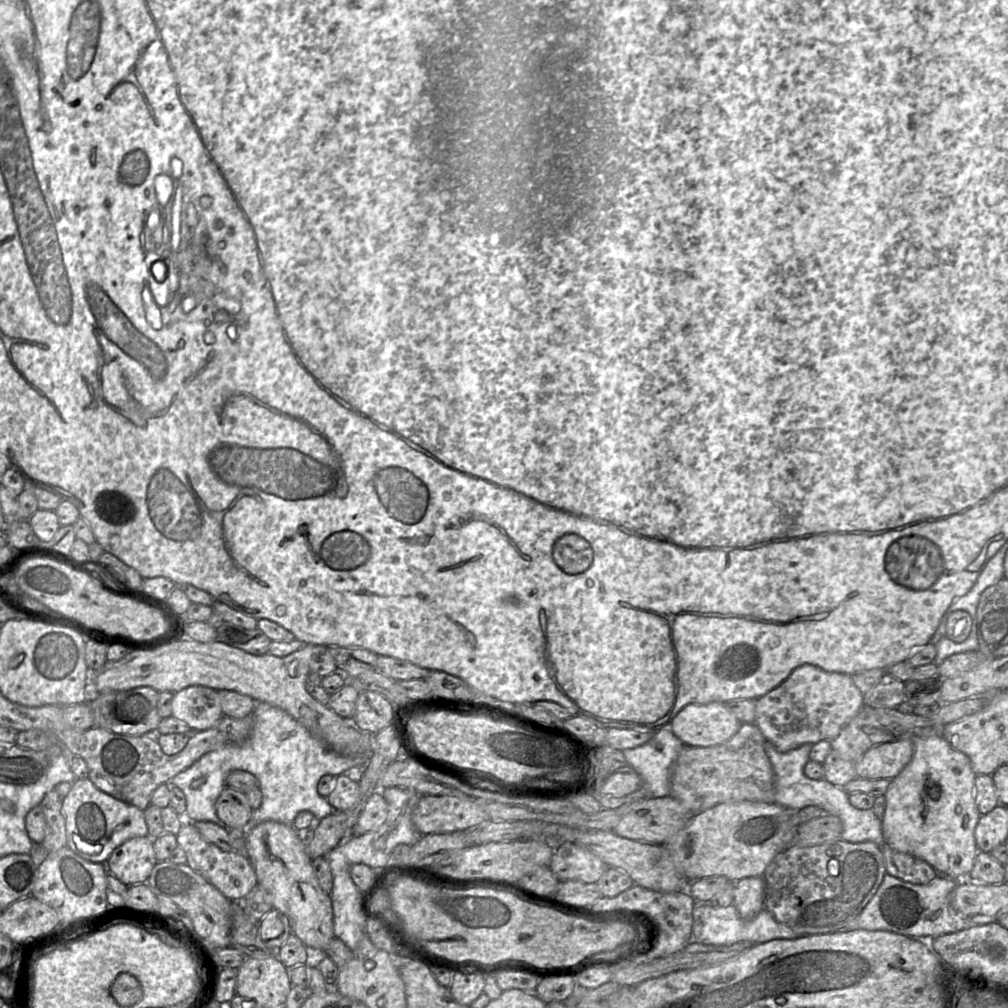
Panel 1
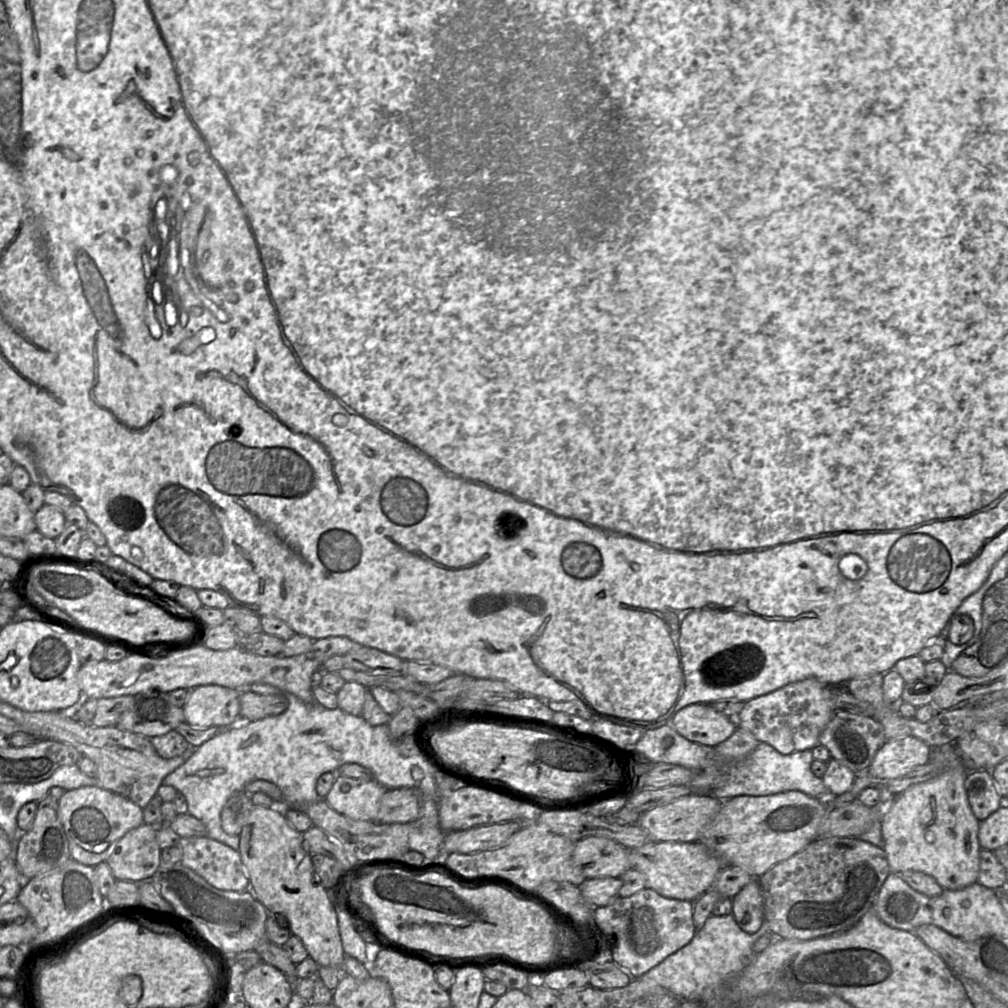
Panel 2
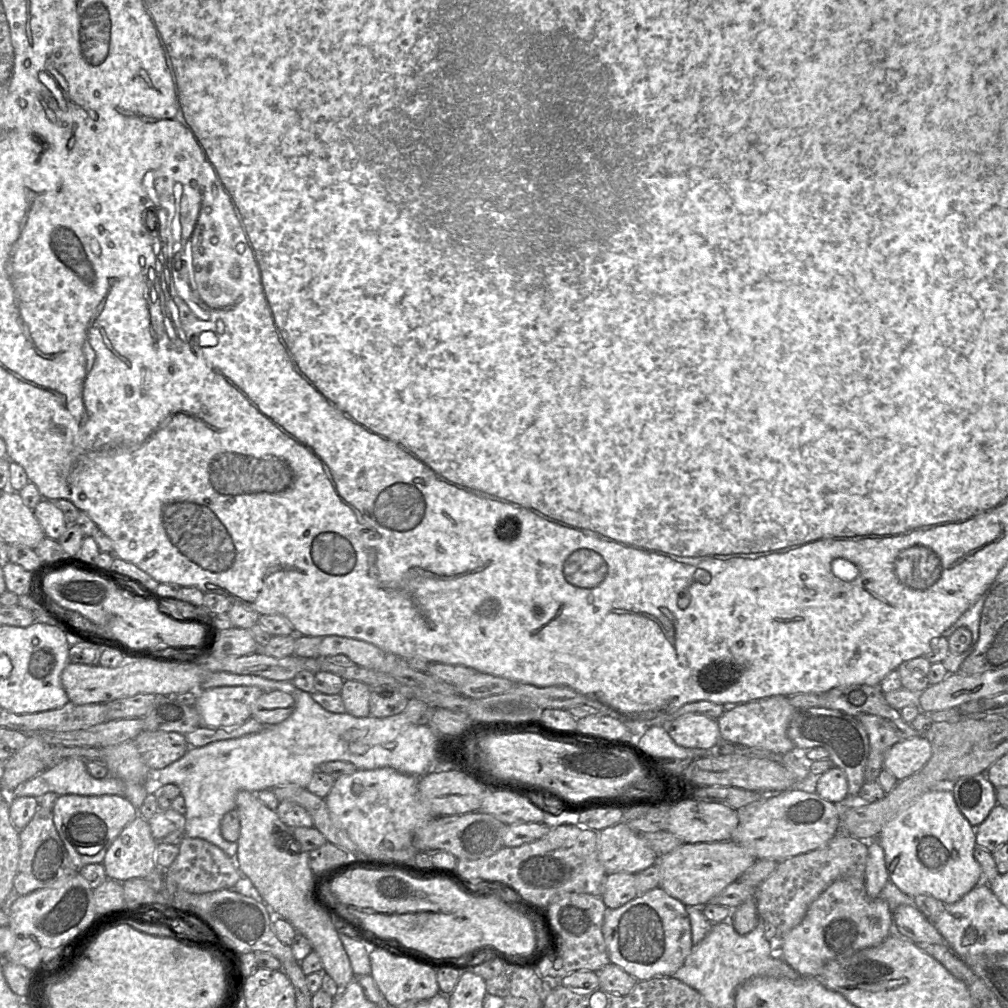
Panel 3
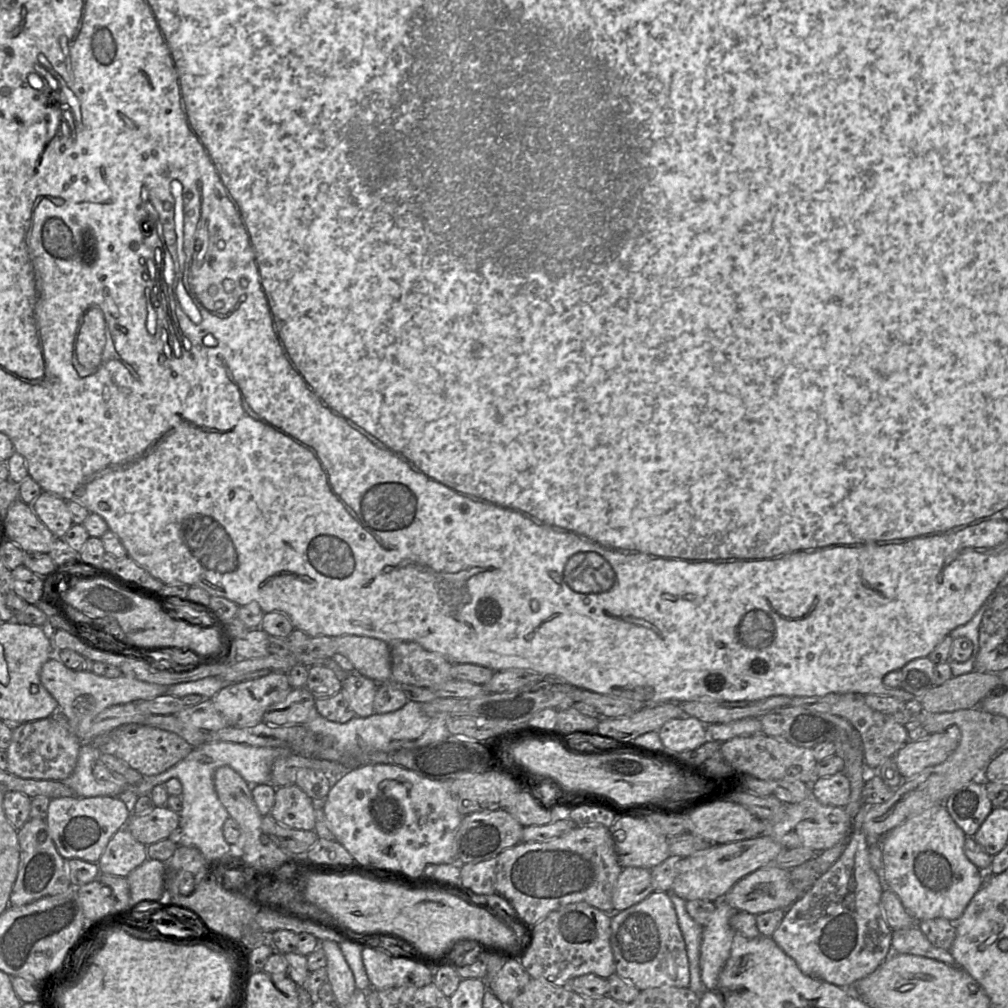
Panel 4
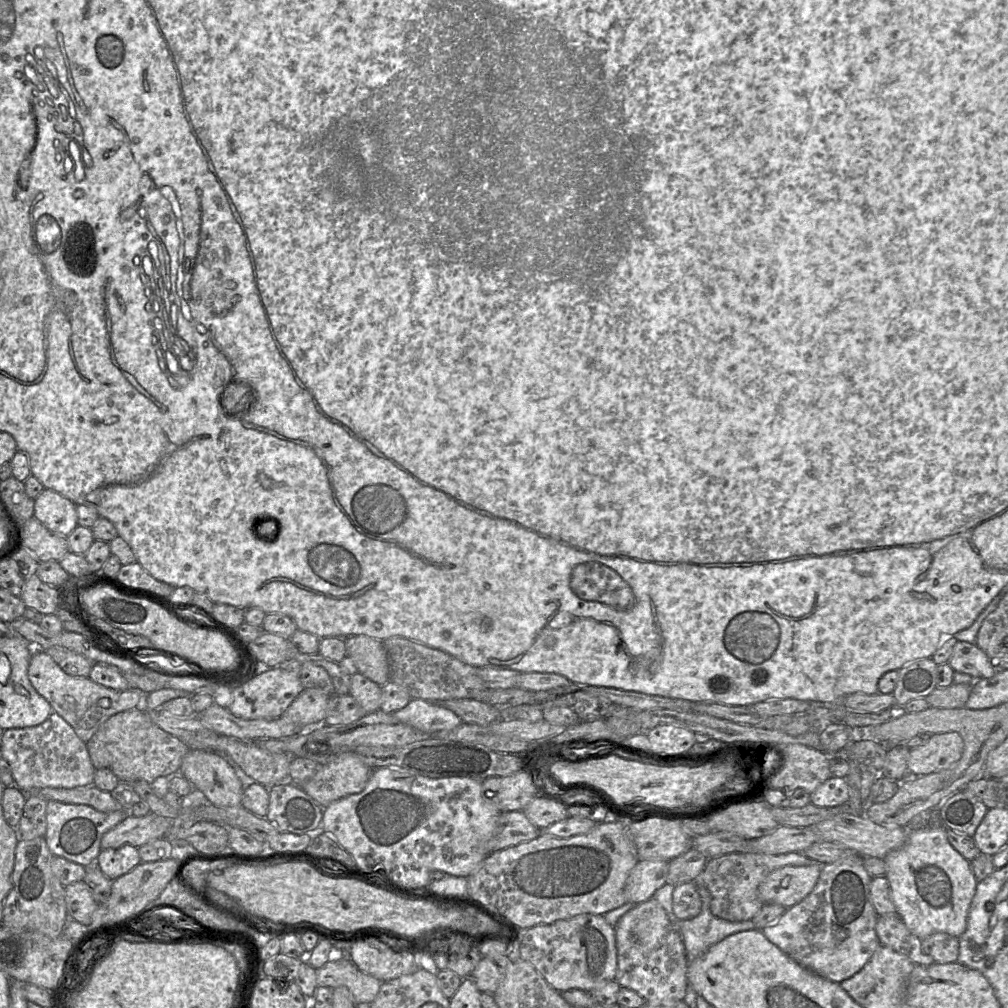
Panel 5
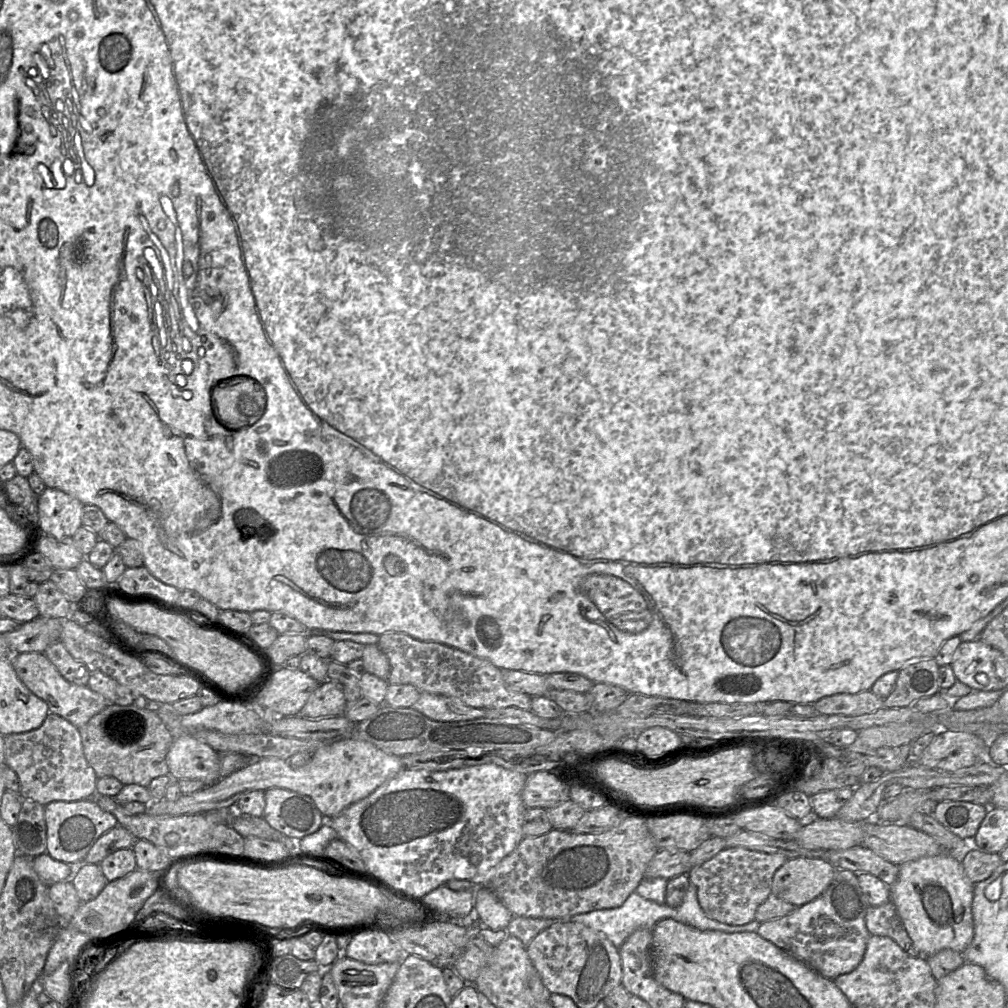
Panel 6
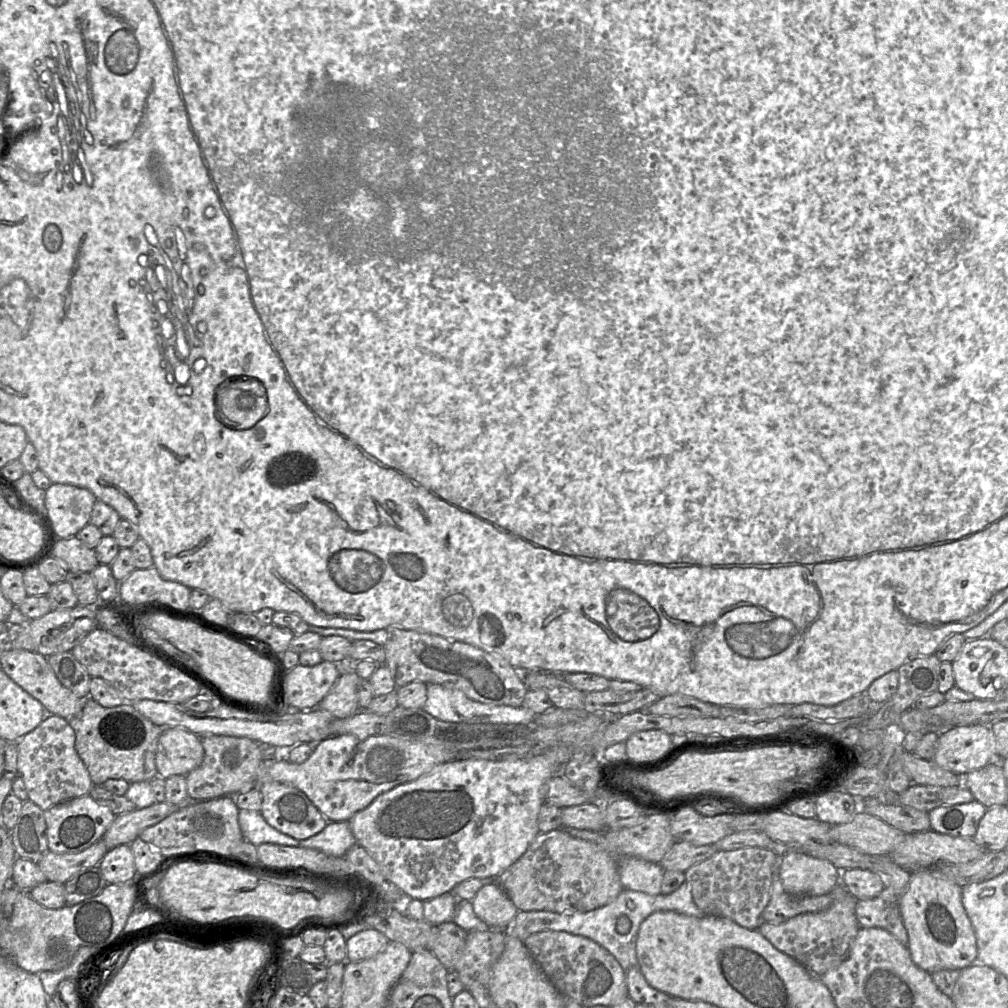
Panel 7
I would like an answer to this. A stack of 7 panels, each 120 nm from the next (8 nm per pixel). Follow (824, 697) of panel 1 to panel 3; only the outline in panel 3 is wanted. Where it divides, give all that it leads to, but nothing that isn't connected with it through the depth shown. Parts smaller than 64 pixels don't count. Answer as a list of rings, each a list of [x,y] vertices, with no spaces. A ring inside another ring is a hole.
[[[776,695],[726,707],[716,720],[721,740],[726,743],[785,754],[794,748],[793,742],[787,736],[787,729],[795,711],[787,696]]]

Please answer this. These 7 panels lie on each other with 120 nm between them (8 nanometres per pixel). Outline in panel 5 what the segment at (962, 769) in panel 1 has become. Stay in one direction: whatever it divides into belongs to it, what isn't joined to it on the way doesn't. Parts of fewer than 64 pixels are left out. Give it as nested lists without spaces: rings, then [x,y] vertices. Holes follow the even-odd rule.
[[[945,827],[910,829],[905,843],[883,858],[896,914],[920,939],[942,932],[960,937],[967,928],[976,880],[970,861],[949,843]]]

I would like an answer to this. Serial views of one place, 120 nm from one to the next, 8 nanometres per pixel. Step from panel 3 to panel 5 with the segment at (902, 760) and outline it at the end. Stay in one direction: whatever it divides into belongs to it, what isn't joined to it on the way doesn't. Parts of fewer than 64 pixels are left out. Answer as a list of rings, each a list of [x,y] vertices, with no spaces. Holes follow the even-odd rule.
[[[957,732],[938,733],[922,746],[910,749],[908,775],[919,777],[948,769],[957,763],[964,750],[964,741]]]

